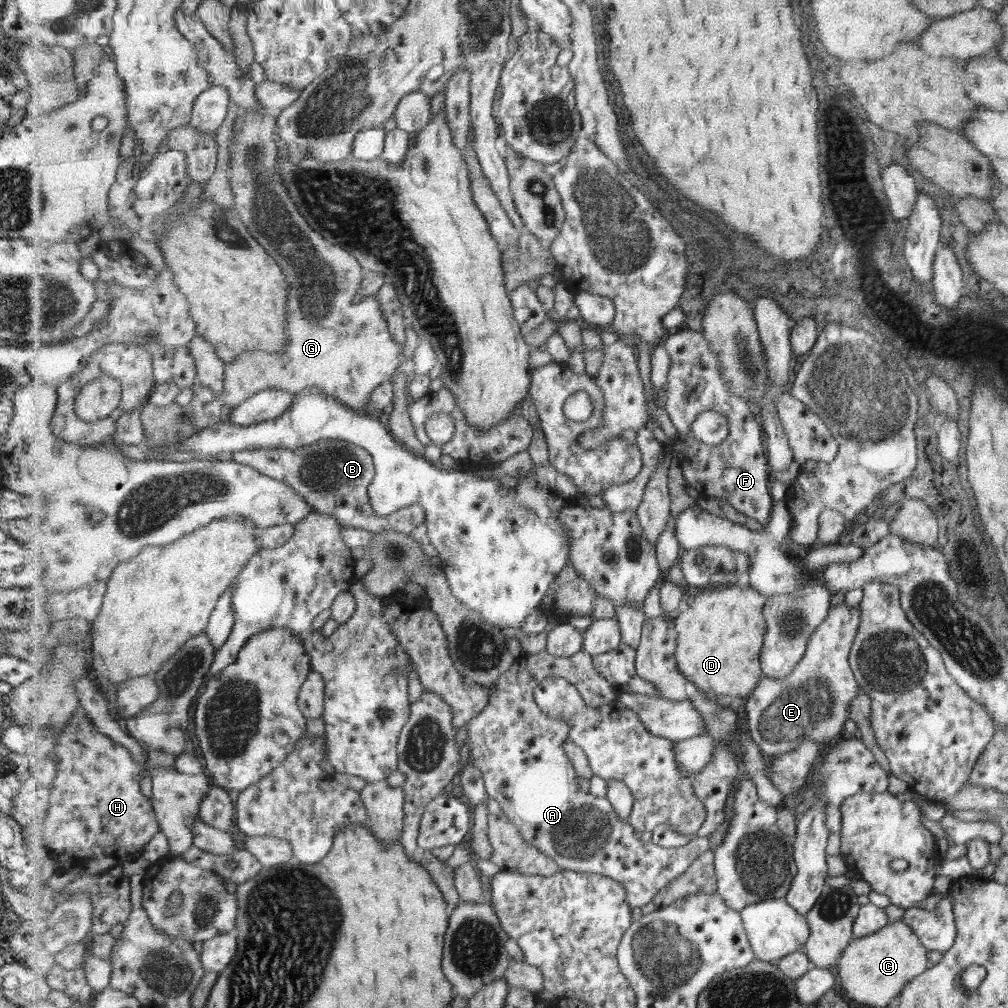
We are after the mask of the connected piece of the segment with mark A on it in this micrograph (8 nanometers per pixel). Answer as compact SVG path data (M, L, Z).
M546 648L538 654L522 655L512 669L505 672L497 684L493 685L493 697L484 711L467 724L469 763L483 771L490 798L500 802L504 813L522 831L526 843L537 847L543 854L551 856L561 870L595 873L619 879L623 887L627 888L627 902L630 903L631 909L640 909L641 906L651 903L653 898L666 889L671 880L676 880L679 875L683 874L693 864L693 860L707 853L711 842L708 837L696 837L689 845L671 849L661 847L652 840L645 844L641 838L635 836L634 826L629 821L621 819L617 811L613 812L612 804L609 804L611 822L609 822L609 816L601 814L593 806L587 806L591 804L593 796L590 792L585 793L579 788L578 774L565 749L571 726L566 720L546 713L534 697L534 690L538 688L539 683L543 679L552 677L561 677L572 682L586 706L613 705L619 698L619 692L615 690L615 687L595 669L594 657L588 652L581 651L566 658L555 656Z

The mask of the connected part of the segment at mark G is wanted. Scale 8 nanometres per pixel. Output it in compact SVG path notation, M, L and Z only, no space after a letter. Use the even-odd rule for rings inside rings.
M267 108L244 110L248 112L242 123L241 131L234 132L233 142L229 147L231 170L230 184L235 204L232 209L240 214L249 229L249 234L267 249L267 252L286 271L290 283L289 320L286 335L288 348L285 353L247 352L241 354L239 361L227 366L224 404L236 408L247 402L251 396L266 389L291 391L293 395L307 389L323 389L329 397L334 397L351 410L366 413L371 396L375 390L396 375L397 368L403 363L403 346L391 334L382 304L375 295L361 294L363 268L359 260L349 254L342 246L327 242L319 232L315 232L307 220L301 216L291 194L287 191L279 164L279 139L273 135L273 126L277 124L278 114Z

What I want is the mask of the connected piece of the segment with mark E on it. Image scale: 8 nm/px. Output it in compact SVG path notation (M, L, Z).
M845 601L842 603L836 604L830 608L829 616L819 625L819 628L816 628L815 634L812 636L812 640L807 643L807 650L803 654L801 662L797 662L795 665L795 670L785 676L783 680L778 678L773 678L763 674L761 682L757 687L753 689L753 692L746 698L743 713L744 717L748 723L748 729L750 730L753 738L757 740L757 744L761 747L761 750L767 754L769 757L775 757L781 755L785 752L791 752L795 750L800 743L805 740L817 739L817 741L824 746L826 744L833 744L839 740L842 730L845 728L845 722L850 719L850 706L854 698L858 695L858 692L862 689L858 683L858 679L854 675L850 664L850 654L852 651L852 646L854 645L860 624L862 621L862 608L849 606Z

